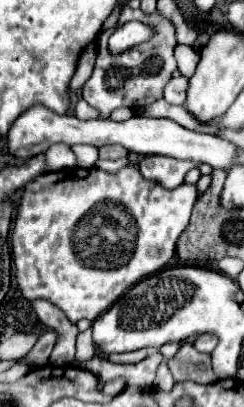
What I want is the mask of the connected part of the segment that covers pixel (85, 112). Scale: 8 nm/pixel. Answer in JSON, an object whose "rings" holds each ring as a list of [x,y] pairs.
{"rings":[[[79,100],[75,106],[75,116],[81,120],[91,120],[91,118],[99,118],[99,112],[95,112],[95,108],[91,108],[85,100]]]}

